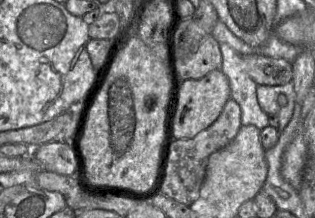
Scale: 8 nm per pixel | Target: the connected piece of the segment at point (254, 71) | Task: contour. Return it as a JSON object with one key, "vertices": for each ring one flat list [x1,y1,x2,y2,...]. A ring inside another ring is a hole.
{"vertices":[[253,52,244,57,245,69,257,85,284,85,292,81,293,71,290,62]]}

